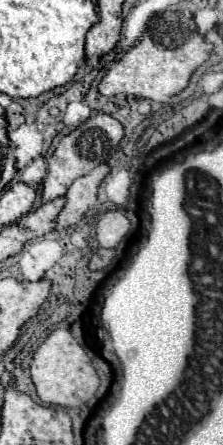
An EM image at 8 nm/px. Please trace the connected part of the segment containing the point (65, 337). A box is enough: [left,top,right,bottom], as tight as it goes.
[31,327,99,407]

